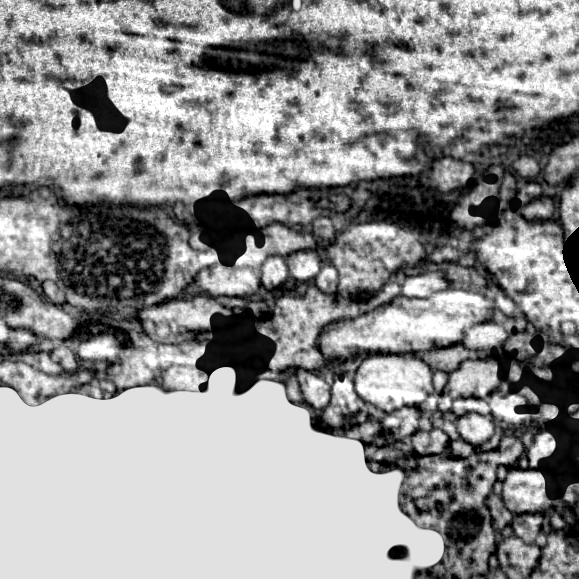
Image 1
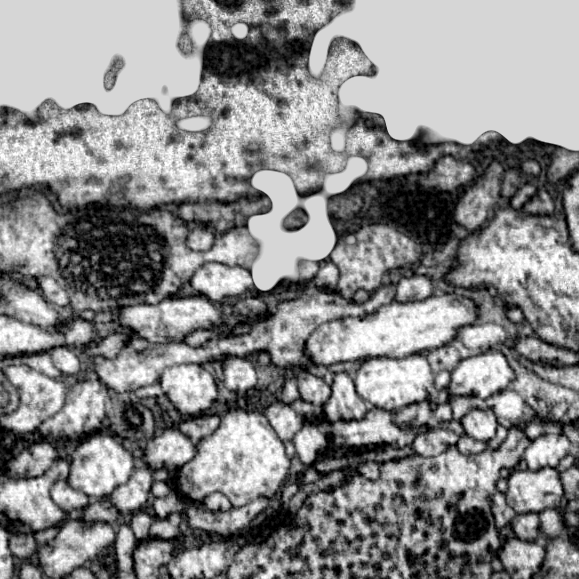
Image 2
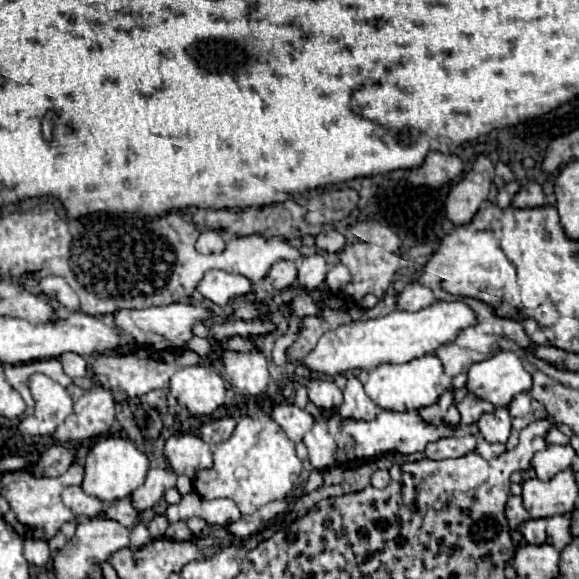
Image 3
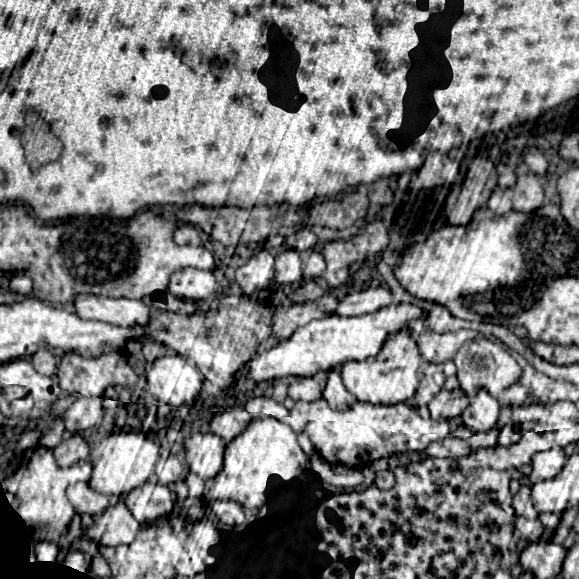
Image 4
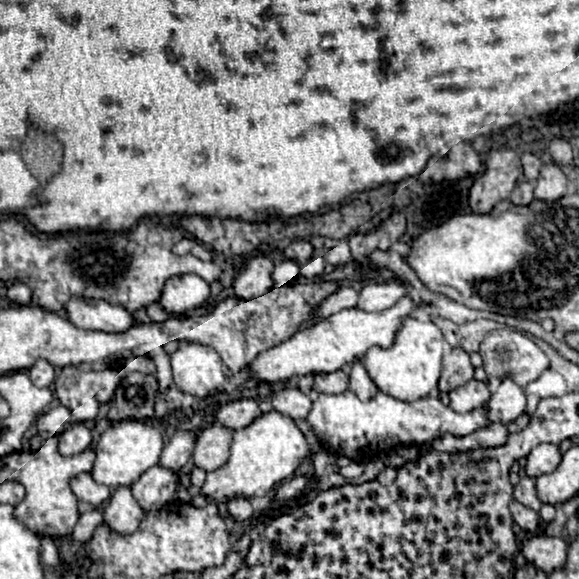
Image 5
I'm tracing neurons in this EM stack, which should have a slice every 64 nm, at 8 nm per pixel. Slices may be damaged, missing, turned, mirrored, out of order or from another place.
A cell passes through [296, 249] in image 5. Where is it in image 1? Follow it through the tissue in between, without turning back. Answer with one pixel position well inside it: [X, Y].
[324, 230]

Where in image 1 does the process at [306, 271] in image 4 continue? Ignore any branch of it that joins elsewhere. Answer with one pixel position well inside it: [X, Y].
[328, 277]

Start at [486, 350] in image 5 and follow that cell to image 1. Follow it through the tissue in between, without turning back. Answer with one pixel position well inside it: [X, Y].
[478, 378]

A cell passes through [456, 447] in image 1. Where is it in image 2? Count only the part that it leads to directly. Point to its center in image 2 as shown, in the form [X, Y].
[468, 446]

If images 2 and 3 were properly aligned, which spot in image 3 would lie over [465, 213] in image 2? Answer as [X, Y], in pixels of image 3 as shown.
[454, 208]

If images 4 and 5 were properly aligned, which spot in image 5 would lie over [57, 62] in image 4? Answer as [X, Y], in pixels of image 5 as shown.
[57, 71]

